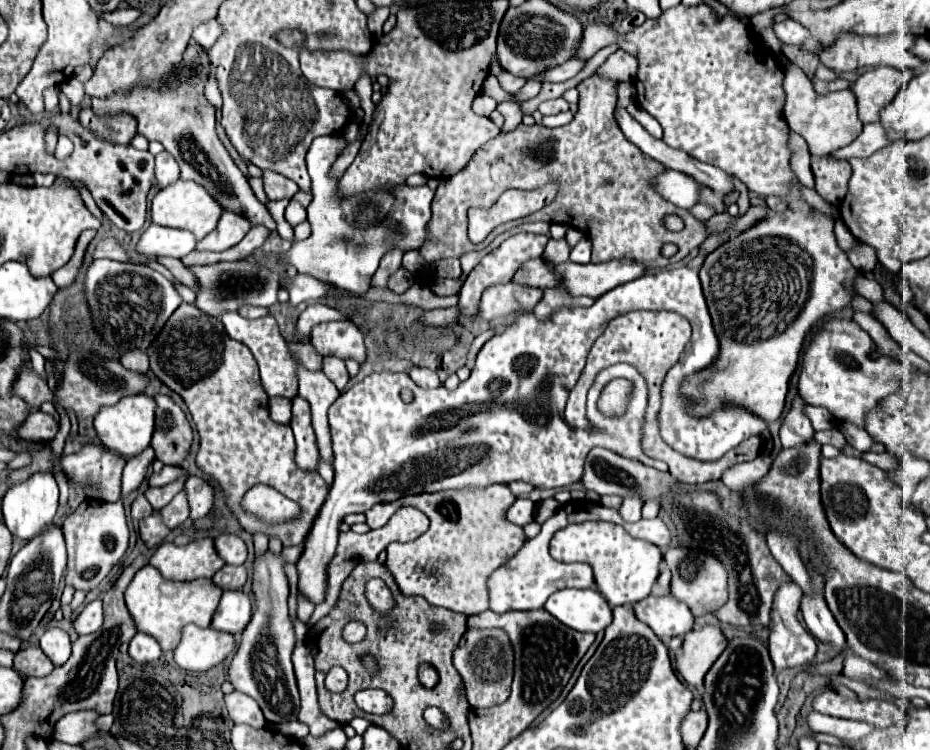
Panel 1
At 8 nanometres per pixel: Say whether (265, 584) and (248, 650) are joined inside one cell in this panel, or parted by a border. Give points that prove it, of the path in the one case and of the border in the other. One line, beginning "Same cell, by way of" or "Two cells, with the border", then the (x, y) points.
Same cell, by way of (250, 636)

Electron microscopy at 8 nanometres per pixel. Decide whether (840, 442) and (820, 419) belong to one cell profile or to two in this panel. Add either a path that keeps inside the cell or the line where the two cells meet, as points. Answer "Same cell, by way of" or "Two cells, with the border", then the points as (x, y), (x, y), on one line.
Two cells, with the border (815, 431), (824, 431), (837, 427)

